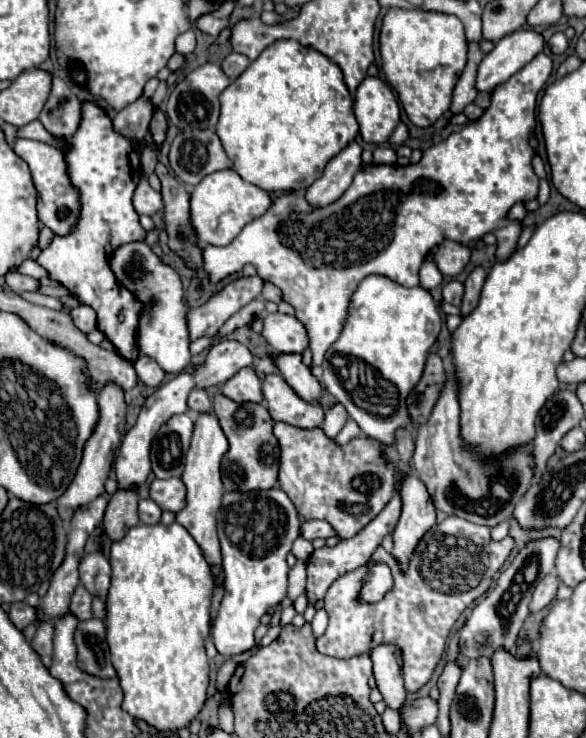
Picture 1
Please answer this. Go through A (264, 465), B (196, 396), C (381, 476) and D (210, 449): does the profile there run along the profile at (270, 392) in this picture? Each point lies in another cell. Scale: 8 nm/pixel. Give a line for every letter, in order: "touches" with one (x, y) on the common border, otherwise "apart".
A: touches (269, 412)
B: apart
C: touches (297, 426)
D: apart

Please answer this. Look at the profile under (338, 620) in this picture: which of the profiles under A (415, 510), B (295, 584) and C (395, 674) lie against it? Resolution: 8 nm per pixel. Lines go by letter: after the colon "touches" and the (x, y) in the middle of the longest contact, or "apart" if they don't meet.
A: touches (412, 553)
B: apart
C: touches (401, 657)

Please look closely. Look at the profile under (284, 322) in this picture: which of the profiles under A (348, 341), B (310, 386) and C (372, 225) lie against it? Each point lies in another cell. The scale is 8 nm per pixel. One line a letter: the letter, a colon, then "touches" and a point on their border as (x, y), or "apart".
A: apart
B: touches (289, 353)
C: touches (305, 331)

